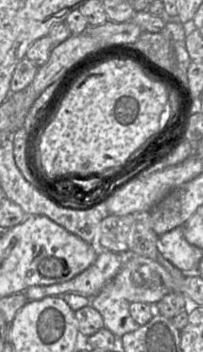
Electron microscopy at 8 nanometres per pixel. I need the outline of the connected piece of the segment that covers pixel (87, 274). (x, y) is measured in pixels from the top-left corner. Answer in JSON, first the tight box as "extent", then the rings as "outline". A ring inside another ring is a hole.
{"extent":[24,249,131,311],"outline":[[[100,249],[95,261],[72,279],[47,286],[31,286],[24,293],[28,301],[60,296],[73,311],[76,311],[90,305],[90,300],[123,267],[128,254],[131,253],[115,253]]]}

